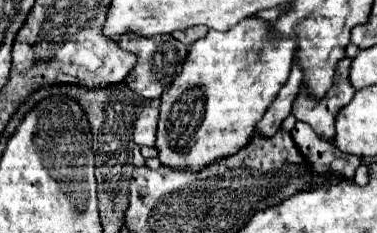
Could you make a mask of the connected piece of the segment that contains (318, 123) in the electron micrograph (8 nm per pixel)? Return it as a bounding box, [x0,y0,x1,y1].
[293,57,355,139]

